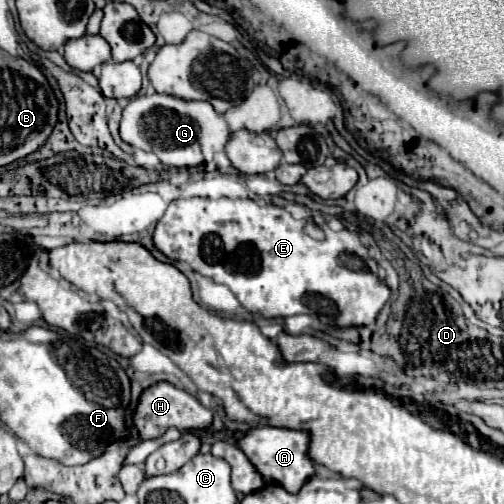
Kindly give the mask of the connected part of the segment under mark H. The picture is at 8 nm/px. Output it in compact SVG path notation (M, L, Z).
M157 382L141 392L131 422L137 428L141 440L155 440L161 438L169 428L177 428L181 432L207 428L213 422L213 412L201 406L201 402L195 396L187 394L185 390L179 390L169 382Z

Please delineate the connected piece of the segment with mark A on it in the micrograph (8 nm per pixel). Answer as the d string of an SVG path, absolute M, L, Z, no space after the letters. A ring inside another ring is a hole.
M261 426L261 428L247 430L243 438L237 440L237 446L245 452L249 462L253 462L253 468L265 478L265 484L279 484L289 492L297 492L303 480L313 476L313 462L307 456L307 448L309 448L307 432Z

